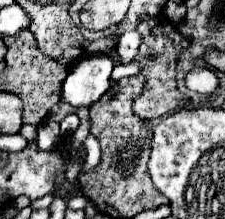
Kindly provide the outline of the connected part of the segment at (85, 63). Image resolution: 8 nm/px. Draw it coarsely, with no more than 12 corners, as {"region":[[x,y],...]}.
{"region":[[96,54],[72,68],[62,102],[88,108],[111,86],[112,60]]}

